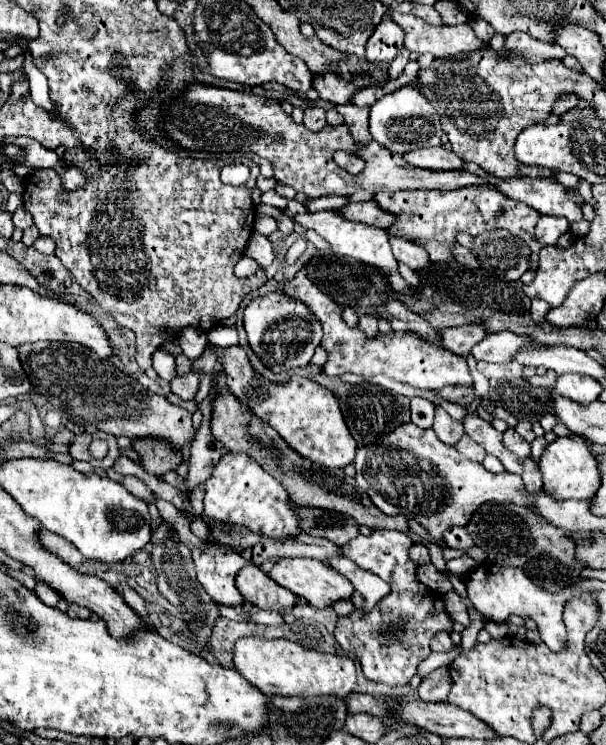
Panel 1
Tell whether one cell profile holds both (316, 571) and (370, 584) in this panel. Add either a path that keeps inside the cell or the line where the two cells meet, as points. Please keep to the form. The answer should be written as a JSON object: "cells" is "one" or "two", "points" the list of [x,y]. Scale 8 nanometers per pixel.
{"cells":"two","points":[[329,564],[336,571],[344,575],[344,577],[347,577],[348,581],[352,582],[354,590],[350,598]]}

